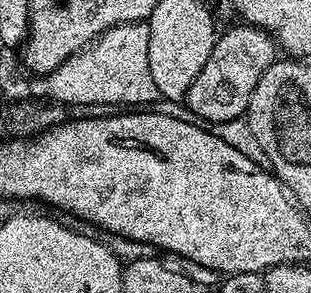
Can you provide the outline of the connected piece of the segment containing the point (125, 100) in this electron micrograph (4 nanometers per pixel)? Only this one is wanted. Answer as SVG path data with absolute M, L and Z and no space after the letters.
M131 22L109 28L82 51L74 53L61 66L45 76L38 76L32 87L37 99L47 99L67 107L71 105L115 105L111 107L139 107L141 103L151 105L160 98L159 91L149 69L149 29L146 22Z

